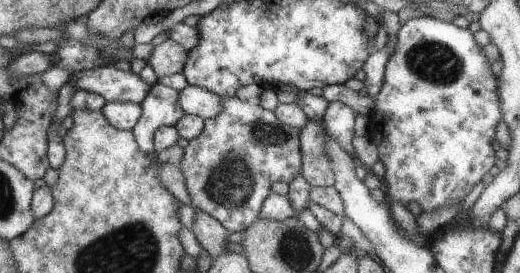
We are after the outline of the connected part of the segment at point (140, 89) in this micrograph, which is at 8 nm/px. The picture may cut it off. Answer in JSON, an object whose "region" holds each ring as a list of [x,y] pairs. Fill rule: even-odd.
{"region":[[[115,64],[73,72],[72,80],[77,90],[85,89],[105,98],[106,102],[121,101],[140,105],[147,98],[151,85],[131,69],[123,71]]]}

